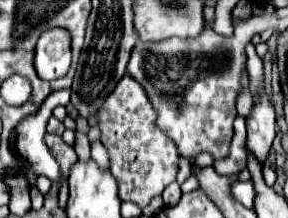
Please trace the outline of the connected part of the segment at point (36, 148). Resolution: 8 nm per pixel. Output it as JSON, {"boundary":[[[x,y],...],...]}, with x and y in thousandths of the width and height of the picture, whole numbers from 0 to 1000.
{"boundary":[[[208,408],[167,436],[167,454],[146,472],[132,528],[90,537],[83,564],[56,583],[56,683],[76,720],[97,729],[97,775],[111,775],[132,803],[167,812],[174,830],[215,830],[215,784],[181,702],[167,693],[167,665],[153,656],[160,619],[160,564],[181,528],[181,500],[201,482],[243,472],[243,408]]]}

